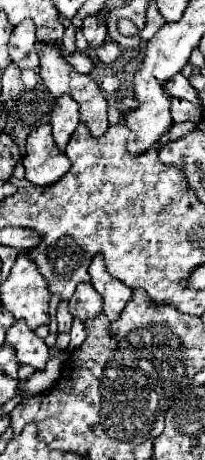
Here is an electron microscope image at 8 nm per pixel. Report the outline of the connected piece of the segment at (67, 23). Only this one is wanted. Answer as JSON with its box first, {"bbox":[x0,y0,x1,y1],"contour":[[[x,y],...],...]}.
{"bbox":[61,20,75,52],"contour":[[[61,20],[61,24],[65,26],[65,36],[63,36],[63,46],[67,48],[67,52],[75,52],[75,26],[71,24],[71,20]]]}

